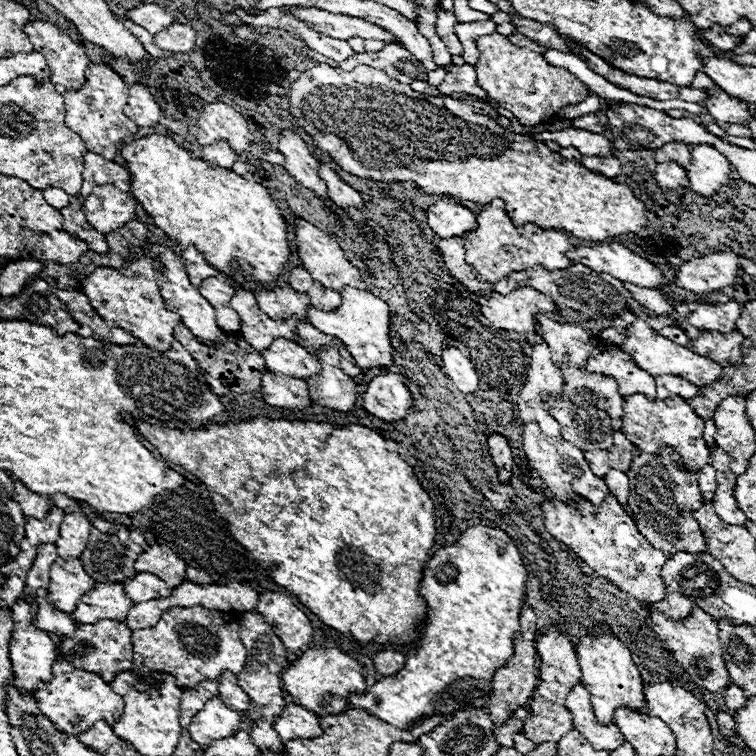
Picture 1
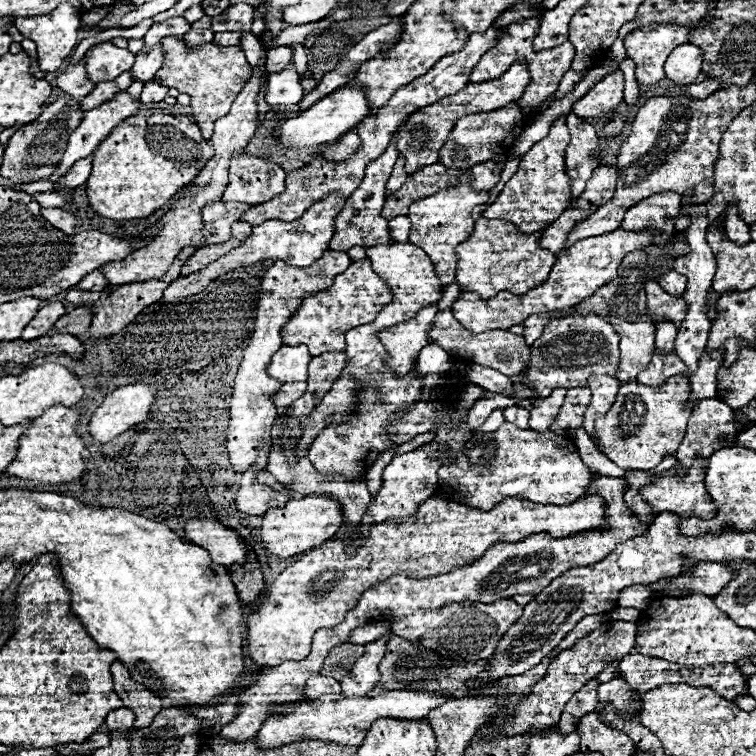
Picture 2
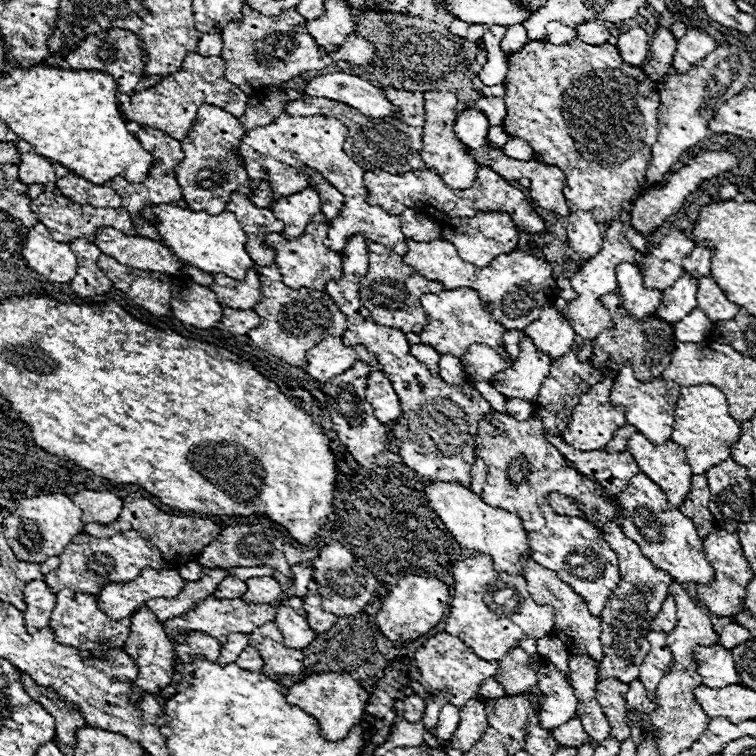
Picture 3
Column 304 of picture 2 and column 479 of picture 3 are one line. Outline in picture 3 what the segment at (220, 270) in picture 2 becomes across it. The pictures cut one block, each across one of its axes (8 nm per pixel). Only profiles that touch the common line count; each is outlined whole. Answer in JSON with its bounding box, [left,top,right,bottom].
[442,212,520,266]

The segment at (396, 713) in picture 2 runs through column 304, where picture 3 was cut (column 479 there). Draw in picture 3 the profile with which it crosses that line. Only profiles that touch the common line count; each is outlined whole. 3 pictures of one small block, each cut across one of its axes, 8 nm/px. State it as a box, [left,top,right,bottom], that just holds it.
[450,698,488,752]

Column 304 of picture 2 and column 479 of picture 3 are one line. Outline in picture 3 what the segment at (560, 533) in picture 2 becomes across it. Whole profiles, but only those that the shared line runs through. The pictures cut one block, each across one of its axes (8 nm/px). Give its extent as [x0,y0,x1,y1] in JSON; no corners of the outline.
[444,554,554,660]

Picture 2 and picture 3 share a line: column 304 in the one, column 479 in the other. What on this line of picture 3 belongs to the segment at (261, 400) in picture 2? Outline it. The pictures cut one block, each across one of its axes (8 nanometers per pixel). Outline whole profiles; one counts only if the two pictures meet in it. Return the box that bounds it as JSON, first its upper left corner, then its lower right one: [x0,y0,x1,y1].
[402,238,556,330]

